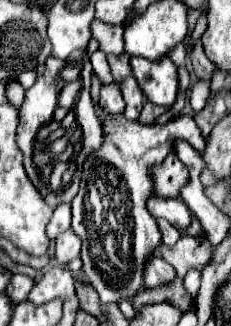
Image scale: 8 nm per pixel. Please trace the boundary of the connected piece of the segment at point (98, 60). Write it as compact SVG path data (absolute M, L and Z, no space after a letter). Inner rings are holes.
M96 50L94 54L90 54L90 62L92 62L92 66L94 66L94 72L100 76L102 84L112 82L110 68L108 68L108 60L106 60L106 56L104 56L100 50Z

